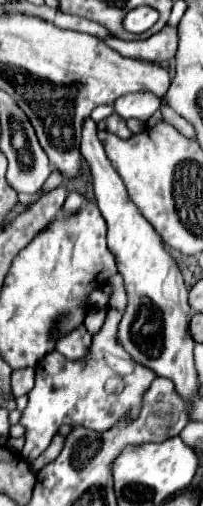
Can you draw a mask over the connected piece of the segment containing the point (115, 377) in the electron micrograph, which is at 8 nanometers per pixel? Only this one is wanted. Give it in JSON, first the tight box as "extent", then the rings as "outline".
{"extent":[21,273,155,461],"outline":[[[115,273],[109,277],[107,285],[111,287],[109,309],[103,327],[93,335],[91,347],[83,359],[71,361],[63,357],[59,351],[51,351],[47,359],[35,367],[35,387],[29,393],[29,403],[21,413],[21,425],[27,429],[25,447],[21,455],[25,461],[37,459],[49,446],[57,429],[65,425],[65,421],[75,421],[77,425],[85,425],[93,431],[109,431],[123,417],[135,419],[141,411],[143,395],[155,381],[155,373],[137,361],[123,349],[117,341],[117,327],[127,307],[127,297],[123,289],[123,277]]]}

